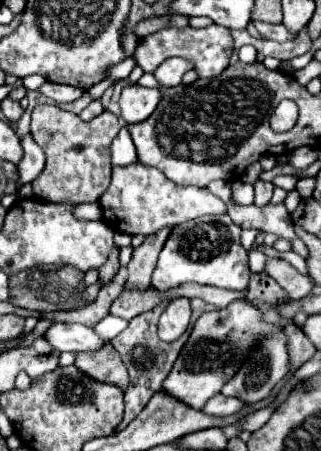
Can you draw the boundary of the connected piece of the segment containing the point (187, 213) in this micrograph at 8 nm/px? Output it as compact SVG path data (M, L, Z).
M132 163L126 167L112 167L112 183L108 191L100 197L104 223L114 231L122 231L128 235L152 235L166 225L180 225L184 221L226 213L226 205L202 187L182 187L172 183L162 171L154 167L144 167L140 163Z

